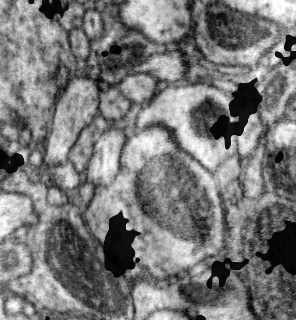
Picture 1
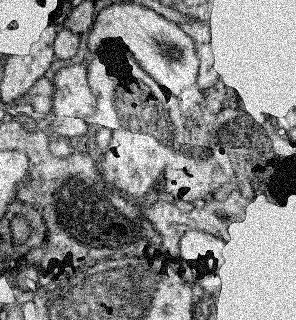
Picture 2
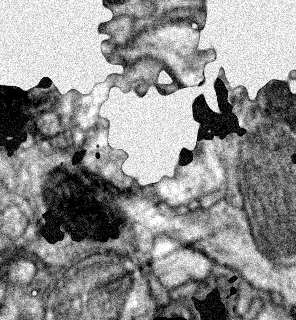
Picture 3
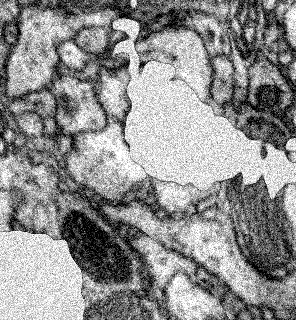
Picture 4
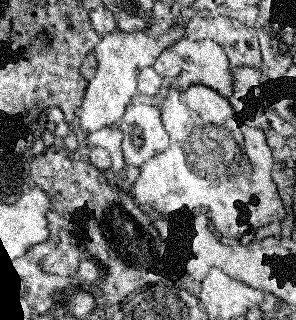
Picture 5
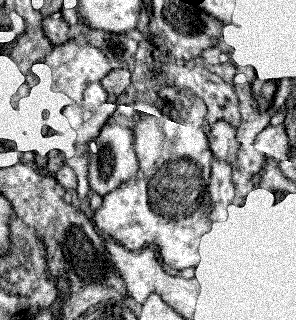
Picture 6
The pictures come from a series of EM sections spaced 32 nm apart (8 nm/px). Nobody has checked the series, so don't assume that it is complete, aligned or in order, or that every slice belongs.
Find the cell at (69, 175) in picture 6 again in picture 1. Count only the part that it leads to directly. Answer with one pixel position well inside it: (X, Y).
(67, 177)

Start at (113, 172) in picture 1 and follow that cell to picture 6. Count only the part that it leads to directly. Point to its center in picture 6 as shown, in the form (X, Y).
(111, 160)

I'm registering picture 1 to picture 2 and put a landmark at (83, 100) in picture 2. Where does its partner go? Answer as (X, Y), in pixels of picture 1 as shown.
(108, 168)

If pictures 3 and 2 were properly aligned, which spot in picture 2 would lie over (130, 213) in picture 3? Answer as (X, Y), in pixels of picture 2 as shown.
(147, 215)

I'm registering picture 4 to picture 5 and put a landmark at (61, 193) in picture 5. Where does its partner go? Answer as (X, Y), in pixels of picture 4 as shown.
(21, 197)

